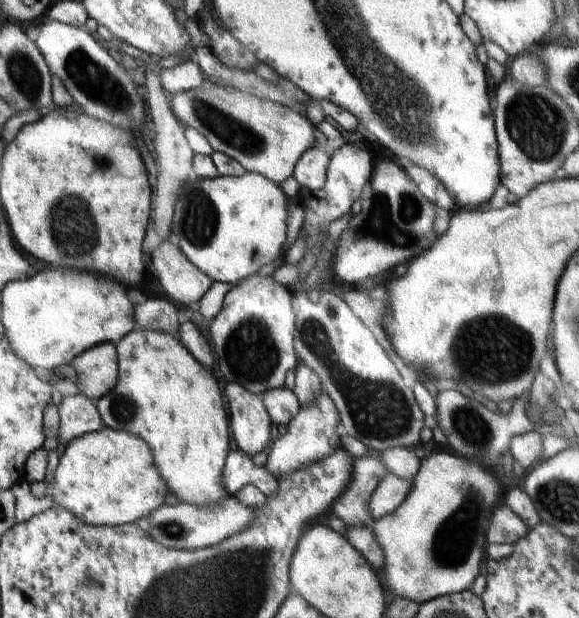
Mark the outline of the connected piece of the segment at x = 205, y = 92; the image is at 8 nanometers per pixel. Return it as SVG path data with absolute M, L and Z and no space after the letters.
M210 82L171 94L168 101L172 113L186 128L200 131L214 152L225 153L247 172L263 175L277 184L292 175L296 162L304 152L319 142L330 143L319 140L316 126L298 111Z

